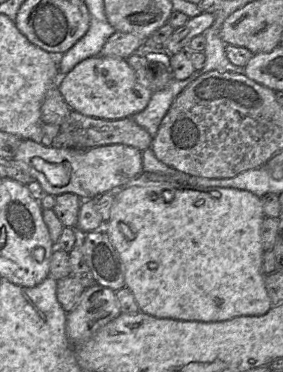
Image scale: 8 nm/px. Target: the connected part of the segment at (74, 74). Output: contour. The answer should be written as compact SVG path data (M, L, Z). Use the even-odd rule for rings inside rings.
M101 55L78 63L70 72L60 77L57 87L72 111L106 120L129 118L143 111L153 94L139 83L127 60Z

